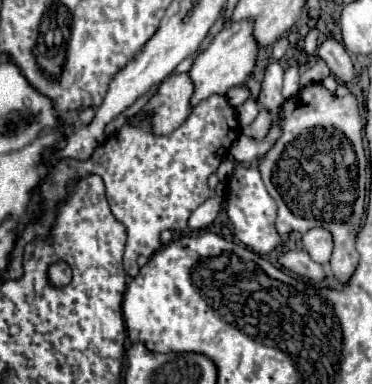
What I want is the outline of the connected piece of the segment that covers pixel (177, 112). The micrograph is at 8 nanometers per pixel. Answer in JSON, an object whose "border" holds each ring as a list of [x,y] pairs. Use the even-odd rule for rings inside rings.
{"border":[[[176,74],[160,84],[160,90],[150,98],[142,112],[150,114],[154,134],[170,134],[176,130],[192,112],[190,98],[194,84],[188,74]]]}

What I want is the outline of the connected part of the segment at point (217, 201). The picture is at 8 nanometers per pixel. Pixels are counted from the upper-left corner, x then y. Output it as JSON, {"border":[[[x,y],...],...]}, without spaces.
{"border":[[[210,196],[206,202],[202,202],[192,212],[192,216],[188,218],[188,228],[190,230],[200,230],[200,228],[210,226],[222,208],[224,208],[224,198],[222,196]]]}

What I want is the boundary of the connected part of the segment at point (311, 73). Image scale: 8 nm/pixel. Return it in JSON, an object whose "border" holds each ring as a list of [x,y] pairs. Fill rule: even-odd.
{"border":[[[316,58],[314,64],[310,64],[310,66],[302,72],[302,76],[300,76],[300,88],[308,86],[308,84],[312,84],[312,82],[322,82],[326,76],[330,76],[330,70],[326,70],[326,64],[324,64],[320,58]]]}

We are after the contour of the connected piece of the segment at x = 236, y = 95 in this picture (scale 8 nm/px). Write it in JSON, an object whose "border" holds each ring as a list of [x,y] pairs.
{"border":[[[234,86],[226,92],[226,98],[232,106],[240,106],[242,102],[246,102],[250,98],[250,90],[246,86]]]}

